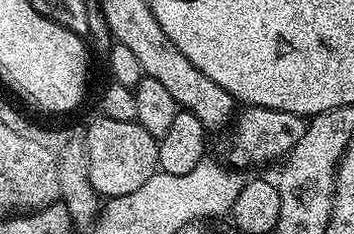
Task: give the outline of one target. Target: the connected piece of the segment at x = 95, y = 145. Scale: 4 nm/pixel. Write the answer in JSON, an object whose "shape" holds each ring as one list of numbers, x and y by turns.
{"shape":[[96,116,86,127,85,146,88,149,90,184,105,199,138,192,138,188,142,188,142,184,146,184,146,180,158,172,158,139,150,136,150,132,146,132,146,128,136,121]]}

